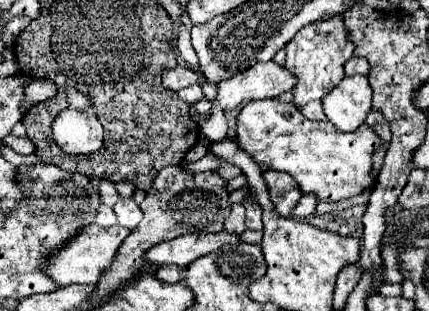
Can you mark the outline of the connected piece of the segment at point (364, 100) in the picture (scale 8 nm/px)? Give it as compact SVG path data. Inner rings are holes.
M351 75L335 85L321 103L327 119L339 131L355 131L365 123L365 117L371 111L371 97L373 91L367 77Z

